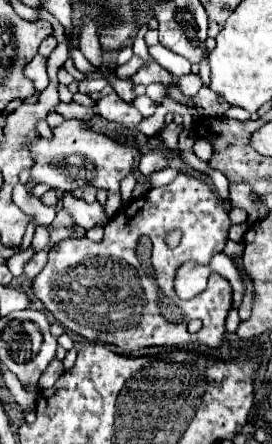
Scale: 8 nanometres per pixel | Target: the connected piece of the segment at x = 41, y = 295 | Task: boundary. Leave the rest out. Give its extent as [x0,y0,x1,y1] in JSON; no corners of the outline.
[32,174,232,354]

